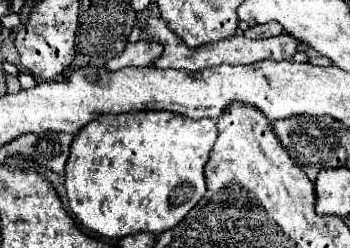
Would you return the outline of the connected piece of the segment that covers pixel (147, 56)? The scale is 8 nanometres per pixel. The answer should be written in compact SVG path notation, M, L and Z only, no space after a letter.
M140 39L138 43L128 43L124 53L114 57L114 59L110 59L104 67L110 69L110 71L118 71L122 67L146 67L160 53L162 53L162 45L160 43L152 43L152 41Z

